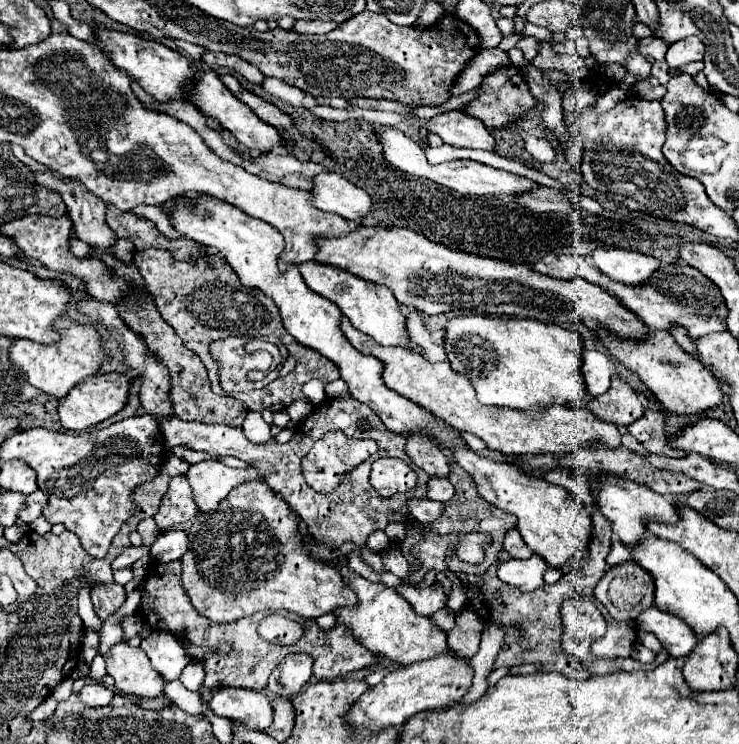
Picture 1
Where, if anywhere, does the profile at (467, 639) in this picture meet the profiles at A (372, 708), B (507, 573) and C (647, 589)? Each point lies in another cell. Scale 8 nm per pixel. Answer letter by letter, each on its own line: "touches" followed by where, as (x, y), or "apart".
A: touches (456, 656)
B: apart
C: apart

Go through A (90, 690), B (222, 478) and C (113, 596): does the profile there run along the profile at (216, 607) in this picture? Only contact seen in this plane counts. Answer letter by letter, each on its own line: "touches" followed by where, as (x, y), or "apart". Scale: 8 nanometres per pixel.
A: apart
B: touches (229, 492)
C: apart

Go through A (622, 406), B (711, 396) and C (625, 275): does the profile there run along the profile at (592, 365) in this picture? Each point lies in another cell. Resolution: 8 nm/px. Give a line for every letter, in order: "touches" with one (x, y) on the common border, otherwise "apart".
A: touches (608, 389)
B: touches (611, 355)
C: apart

